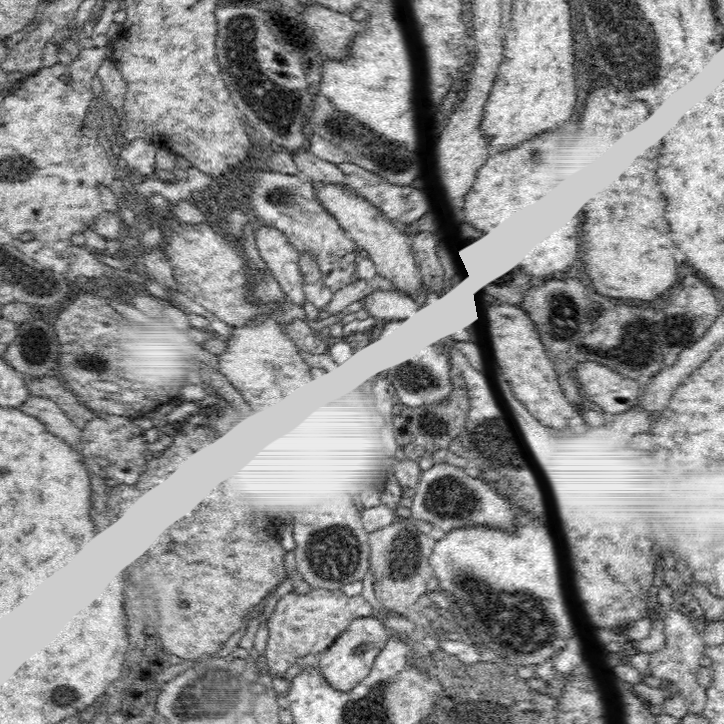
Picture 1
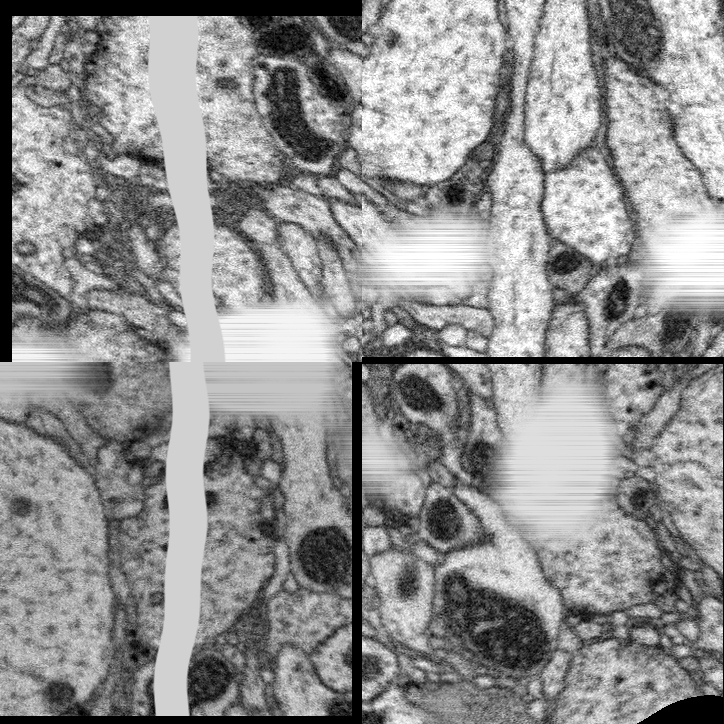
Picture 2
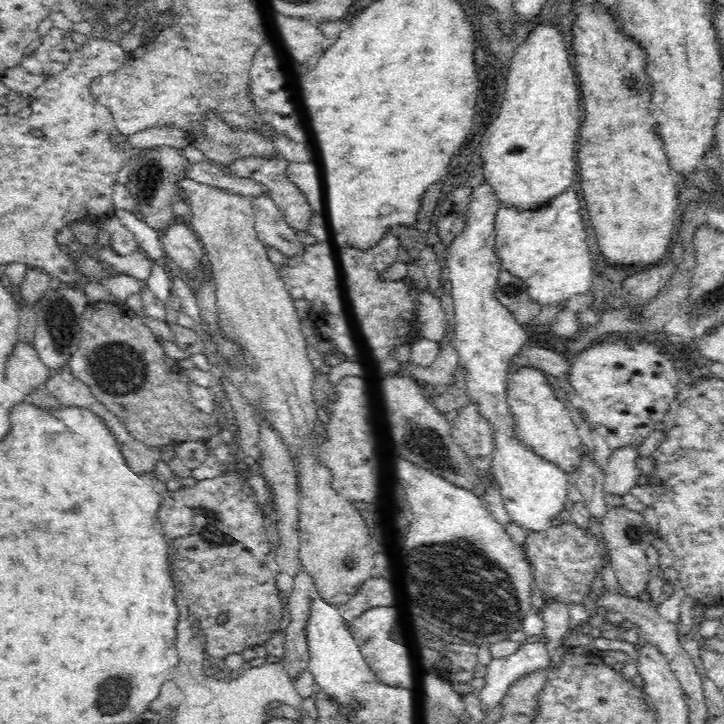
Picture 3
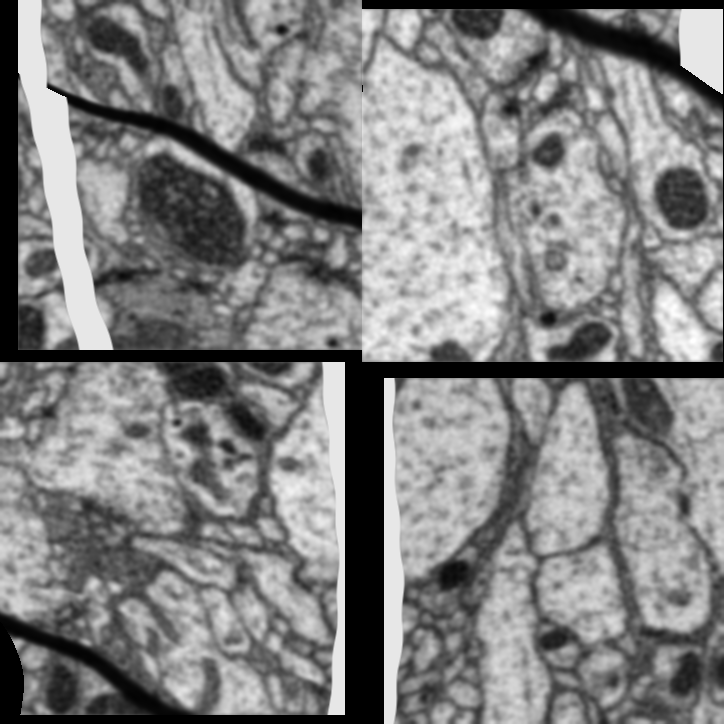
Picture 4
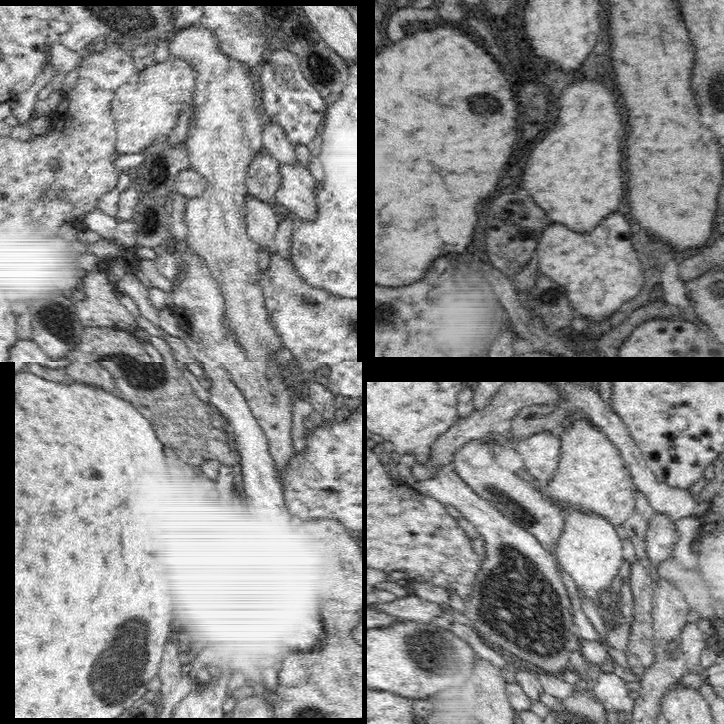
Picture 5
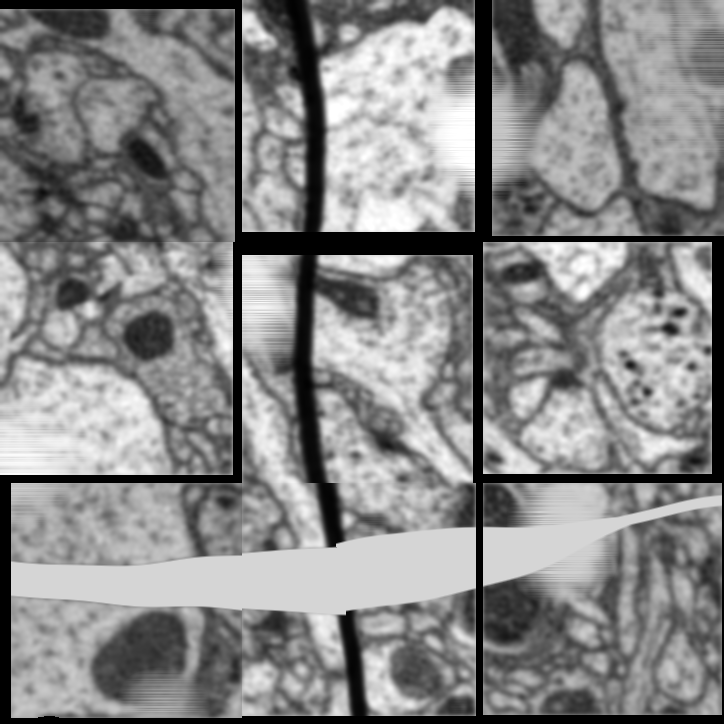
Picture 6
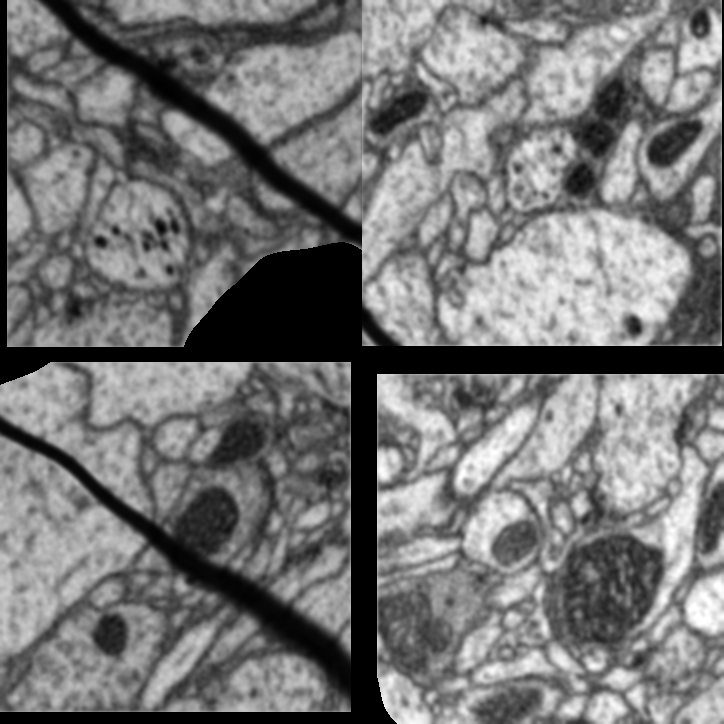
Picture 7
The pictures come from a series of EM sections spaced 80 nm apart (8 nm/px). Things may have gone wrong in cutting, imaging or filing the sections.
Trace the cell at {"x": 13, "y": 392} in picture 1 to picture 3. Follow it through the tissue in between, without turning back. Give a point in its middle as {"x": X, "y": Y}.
{"x": 23, "y": 374}

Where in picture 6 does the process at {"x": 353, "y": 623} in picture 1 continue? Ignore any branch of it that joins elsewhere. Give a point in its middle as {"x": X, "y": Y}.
{"x": 391, "y": 678}

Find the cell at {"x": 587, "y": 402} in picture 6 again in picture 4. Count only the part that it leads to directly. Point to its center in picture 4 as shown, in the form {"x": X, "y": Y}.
{"x": 203, "y": 0}

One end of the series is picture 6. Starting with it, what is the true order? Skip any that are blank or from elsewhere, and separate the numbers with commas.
6, 5, 7, 3, 4, 2, 1

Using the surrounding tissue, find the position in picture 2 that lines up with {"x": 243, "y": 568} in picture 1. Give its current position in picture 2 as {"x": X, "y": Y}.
{"x": 234, "y": 557}

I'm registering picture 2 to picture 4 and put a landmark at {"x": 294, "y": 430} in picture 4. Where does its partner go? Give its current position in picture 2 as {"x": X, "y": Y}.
{"x": 365, "y": 74}

